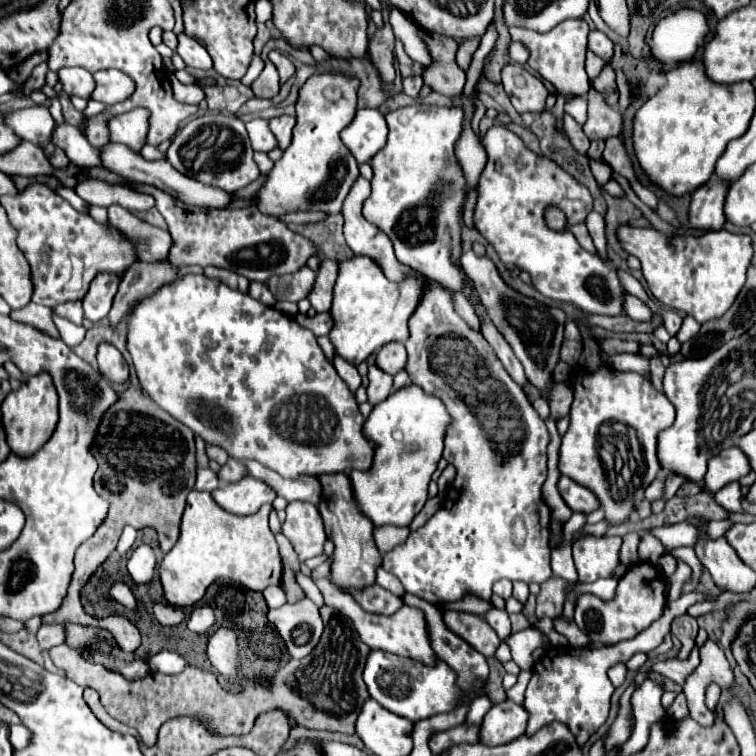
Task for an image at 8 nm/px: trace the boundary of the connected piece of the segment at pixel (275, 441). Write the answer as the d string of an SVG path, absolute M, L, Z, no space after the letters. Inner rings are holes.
M186 275L180 281L170 283L168 287L158 289L152 297L142 299L128 321L128 351L132 355L132 363L136 369L136 375L146 391L146 395L160 407L166 409L174 419L184 423L188 429L192 429L198 437L202 437L206 443L220 445L222 449L228 451L230 457L244 461L244 459L256 459L262 465L278 471L284 477L298 477L300 473L306 475L320 475L320 473L338 473L348 469L368 469L374 453L374 445L362 437L362 423L364 417L358 411L358 403L354 395L346 389L346 383L338 377L334 365L328 363L324 357L322 349L316 343L316 337L308 331L298 327L298 323L288 317L278 313L272 307L266 307L258 301L254 301L246 293L236 293L234 289L226 287L218 279L206 279L204 275Z

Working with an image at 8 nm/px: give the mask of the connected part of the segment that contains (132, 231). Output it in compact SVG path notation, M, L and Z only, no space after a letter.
M118 205L108 207L108 219L110 225L128 235L136 251L136 261L158 261L166 257L172 245L172 237L168 231L162 231L146 221L140 221L136 215Z

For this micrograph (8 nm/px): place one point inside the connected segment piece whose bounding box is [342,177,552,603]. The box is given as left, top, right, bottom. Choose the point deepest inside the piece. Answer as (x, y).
(464, 549)

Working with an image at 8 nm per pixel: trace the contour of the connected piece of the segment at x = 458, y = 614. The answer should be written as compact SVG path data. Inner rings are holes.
M446 611L444 613L446 627L468 641L476 651L480 651L486 657L492 657L496 647L500 645L500 639L490 625L486 625L482 615L472 615L464 611Z

